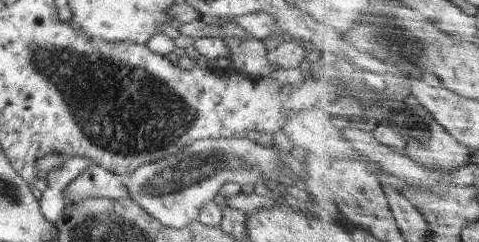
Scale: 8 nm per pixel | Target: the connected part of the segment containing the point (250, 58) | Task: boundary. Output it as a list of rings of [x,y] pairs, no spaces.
[[[224,37],[229,48],[230,59],[234,72],[259,80],[263,77],[272,77],[270,54],[265,48],[265,43],[257,38]]]

